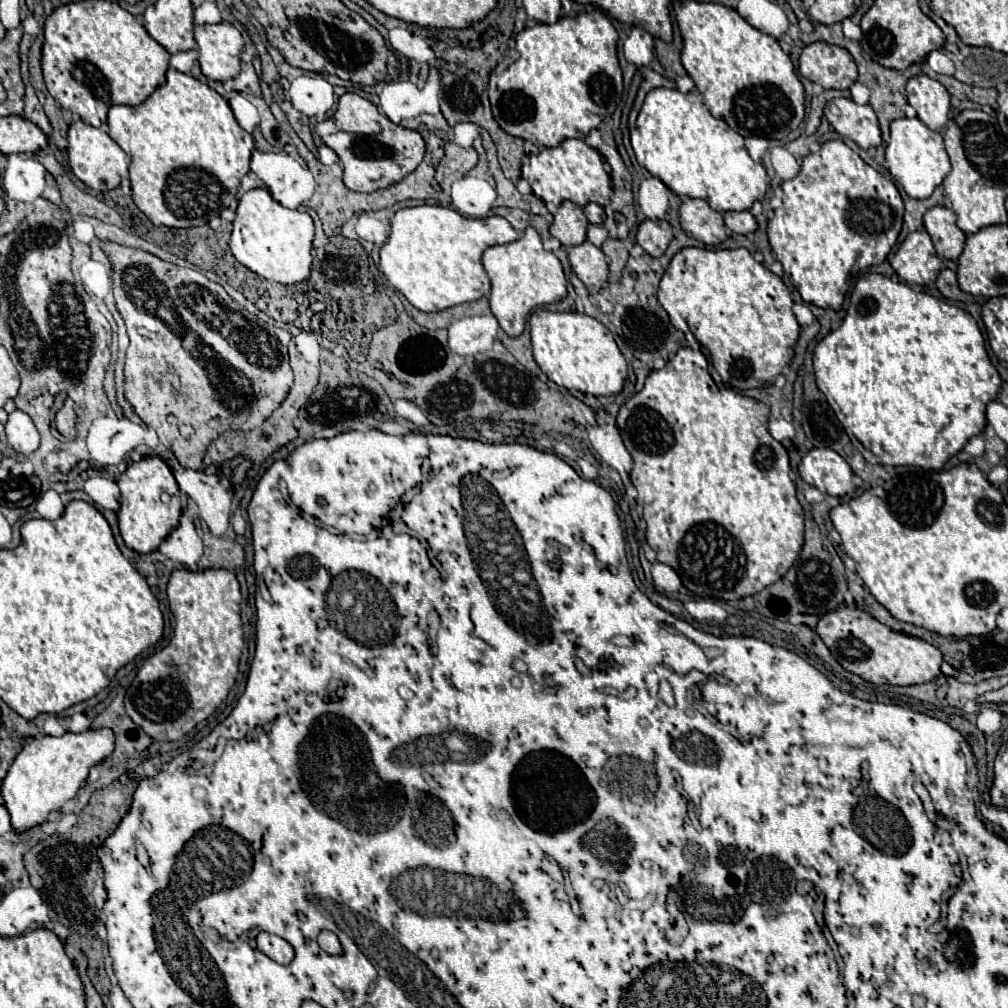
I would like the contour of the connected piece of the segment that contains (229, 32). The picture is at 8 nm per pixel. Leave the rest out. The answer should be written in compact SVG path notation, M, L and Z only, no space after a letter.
M233 24L195 26L195 42L199 46L199 66L207 80L225 82L239 74L239 54L245 42Z

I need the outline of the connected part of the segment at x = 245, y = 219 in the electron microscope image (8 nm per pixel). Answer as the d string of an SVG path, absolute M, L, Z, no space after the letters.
M253 188L241 196L229 248L235 260L247 266L251 272L279 284L299 284L309 278L311 272L311 244L313 218L307 212L281 206L263 188Z

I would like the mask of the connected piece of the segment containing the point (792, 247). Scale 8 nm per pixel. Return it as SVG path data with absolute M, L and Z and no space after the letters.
M827 140L819 152L803 158L801 170L793 180L781 184L783 204L775 210L775 216L767 224L769 244L775 258L783 264L785 274L799 290L801 298L825 310L839 310L849 282L859 270L881 264L897 242L903 224L903 200L897 186L881 172L863 162L843 140Z

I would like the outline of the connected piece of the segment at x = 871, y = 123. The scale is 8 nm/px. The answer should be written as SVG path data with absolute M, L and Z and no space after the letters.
M833 98L825 106L825 118L845 138L867 150L881 144L881 130L877 116L869 104L857 104L849 98Z

